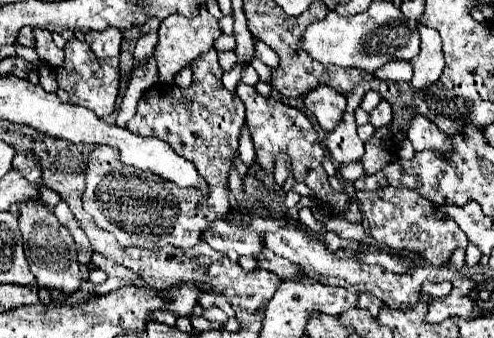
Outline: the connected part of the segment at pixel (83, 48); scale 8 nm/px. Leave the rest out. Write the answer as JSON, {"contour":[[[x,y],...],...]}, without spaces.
{"contour":[[[72,39],[64,45],[64,65],[56,69],[58,85],[70,95],[70,101],[74,105],[86,107],[94,111],[98,117],[108,117],[114,111],[116,97],[118,97],[118,83],[120,83],[120,69],[118,69],[118,59],[96,59],[92,55],[92,49],[88,43],[80,43],[78,39]]]}

